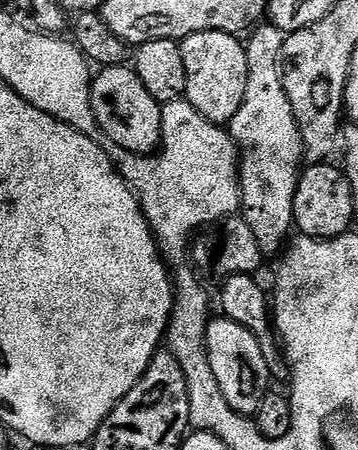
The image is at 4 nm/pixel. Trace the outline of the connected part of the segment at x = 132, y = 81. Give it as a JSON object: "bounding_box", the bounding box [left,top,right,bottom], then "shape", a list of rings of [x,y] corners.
{"bounding_box":[90,66,162,156],"shape":[[[119,66],[117,68],[102,68],[93,77],[90,86],[90,101],[94,117],[98,127],[116,142],[116,146],[124,146],[124,150],[134,152],[137,156],[151,155],[162,143],[162,105],[152,94],[148,94],[148,89],[144,87],[144,82],[140,82],[138,75],[134,73],[133,67]]]}

